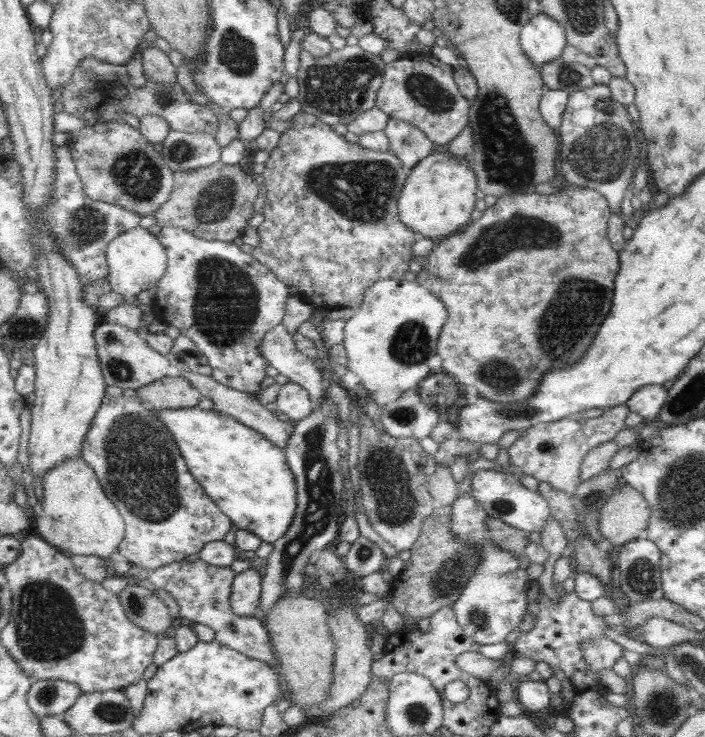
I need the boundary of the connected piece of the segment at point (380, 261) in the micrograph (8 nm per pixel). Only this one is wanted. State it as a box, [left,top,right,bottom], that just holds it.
[252,111,423,311]

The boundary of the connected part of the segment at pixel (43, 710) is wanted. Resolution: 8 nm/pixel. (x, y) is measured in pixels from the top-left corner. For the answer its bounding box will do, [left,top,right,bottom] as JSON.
[28,680,83,717]

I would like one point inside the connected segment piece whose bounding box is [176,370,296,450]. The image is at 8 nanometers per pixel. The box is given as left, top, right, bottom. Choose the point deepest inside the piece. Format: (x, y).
(241, 405)

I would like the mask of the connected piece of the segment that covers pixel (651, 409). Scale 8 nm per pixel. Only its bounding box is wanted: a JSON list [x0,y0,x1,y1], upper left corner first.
[624,385,667,421]

